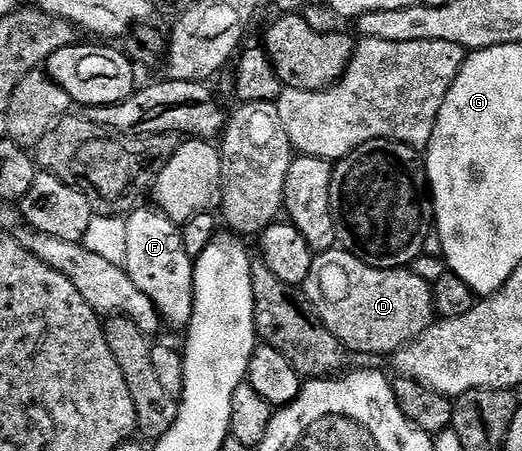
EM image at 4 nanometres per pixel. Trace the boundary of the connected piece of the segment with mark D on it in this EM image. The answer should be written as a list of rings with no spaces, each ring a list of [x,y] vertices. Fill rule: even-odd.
[[[347,249],[323,251],[313,256],[309,275],[305,278],[303,291],[309,294],[313,307],[317,310],[316,318],[336,337],[342,348],[358,351],[361,355],[392,356],[409,340],[422,335],[434,322],[432,292],[430,284],[424,283],[409,269],[390,269],[372,267],[361,259],[356,259]]]

